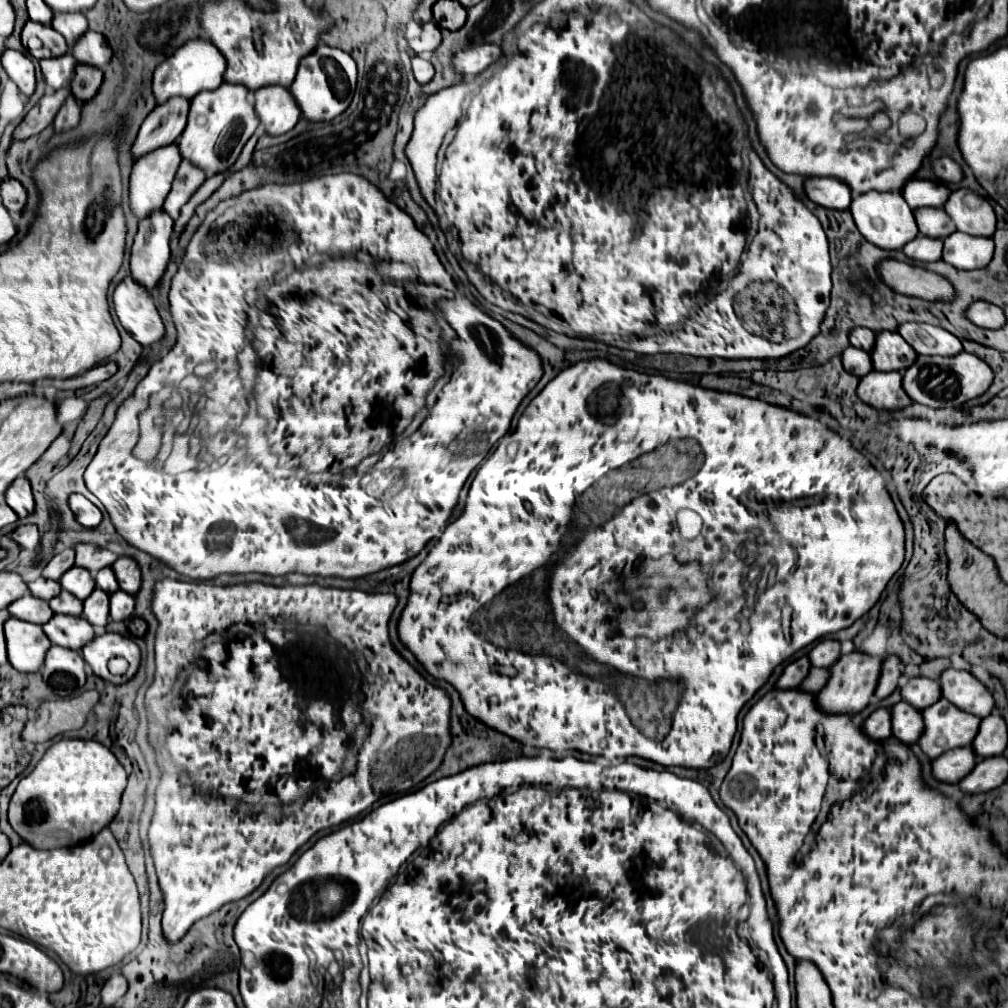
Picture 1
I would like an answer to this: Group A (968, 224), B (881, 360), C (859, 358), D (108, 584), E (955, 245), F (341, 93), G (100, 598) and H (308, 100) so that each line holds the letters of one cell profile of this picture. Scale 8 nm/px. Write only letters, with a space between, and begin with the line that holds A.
A
B
C
D
E
F H
G

